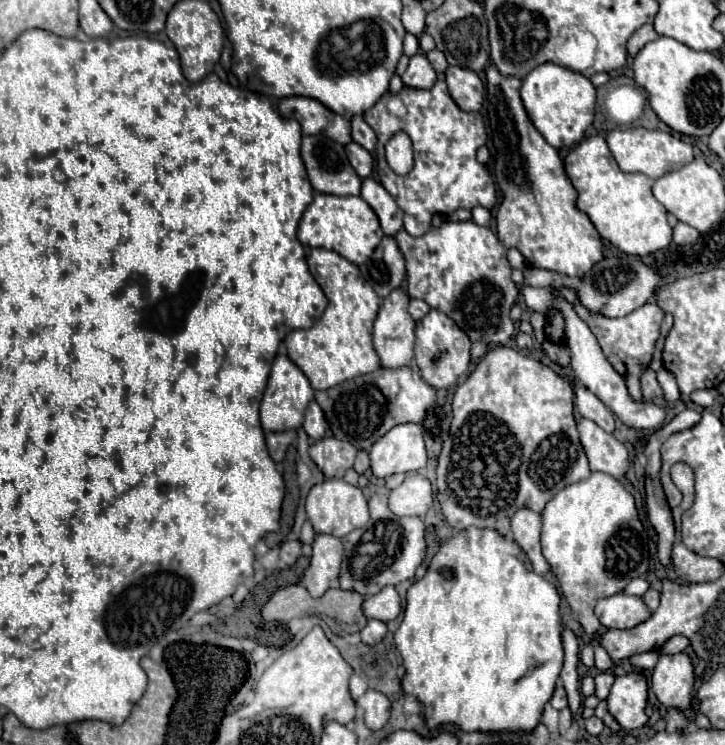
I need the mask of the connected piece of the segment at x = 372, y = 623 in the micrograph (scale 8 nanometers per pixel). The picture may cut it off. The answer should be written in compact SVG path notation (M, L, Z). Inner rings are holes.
M369 619L367 625L365 625L365 629L361 631L361 641L365 645L375 645L375 643L379 643L385 637L385 631L387 631L387 627L385 627L383 621Z

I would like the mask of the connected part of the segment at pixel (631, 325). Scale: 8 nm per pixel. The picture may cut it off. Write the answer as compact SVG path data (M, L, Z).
M559 287L559 297L565 299L567 303L571 303L571 307L575 309L575 313L589 325L591 333L597 337L603 355L607 357L607 361L613 365L613 369L625 379L629 395L635 401L643 401L643 393L641 393L641 375L645 373L645 369L649 367L651 359L653 359L653 351L655 351L655 341L659 337L659 327L663 321L663 309L657 303L645 303L643 307L635 309L633 313L625 315L625 317L607 317L603 313L595 313L589 311L579 295L575 295L575 291L571 291L571 287Z

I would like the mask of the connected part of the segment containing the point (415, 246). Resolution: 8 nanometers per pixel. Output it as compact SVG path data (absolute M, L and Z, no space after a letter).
M445 221L441 227L429 227L429 231L421 237L413 237L403 229L395 235L395 241L405 257L407 295L411 299L423 299L429 307L443 311L469 335L471 341L485 341L487 345L505 345L511 339L515 327L509 319L509 311L519 291L511 281L511 267L505 255L507 249L489 227L481 227L475 221Z

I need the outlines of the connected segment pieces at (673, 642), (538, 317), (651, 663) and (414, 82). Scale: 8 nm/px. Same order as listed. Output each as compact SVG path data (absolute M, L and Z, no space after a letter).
M677 635L677 637L671 637L671 639L661 647L661 653L663 653L663 655L675 655L681 653L681 651L685 651L687 647L689 647L689 641L687 641L685 637Z
M531 313L529 323L531 323L531 327L533 327L533 337L535 337L535 341L537 341L537 343L543 343L543 341L545 341L545 335L543 335L545 315L543 315L543 313Z
M649 651L649 653L641 653L641 655L633 655L631 657L631 663L637 667L637 669L653 669L657 665L657 657L659 653L657 651Z
M417 53L411 57L407 71L401 75L403 85L411 89L427 89L435 83L435 71L427 63L427 57L423 53Z

